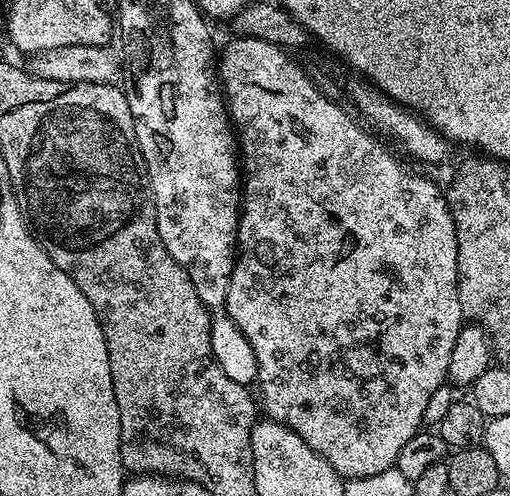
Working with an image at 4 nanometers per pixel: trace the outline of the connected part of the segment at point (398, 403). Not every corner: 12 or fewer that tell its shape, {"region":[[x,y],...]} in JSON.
{"region":[[290,52],[217,61],[227,314],[344,479],[465,324],[446,196]]}

